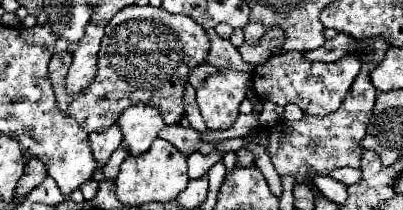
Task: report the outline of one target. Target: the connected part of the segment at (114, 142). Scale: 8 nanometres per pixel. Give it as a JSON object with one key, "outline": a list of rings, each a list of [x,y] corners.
{"outline":[[[115,123],[111,127],[107,127],[105,131],[97,131],[91,133],[91,149],[93,149],[93,157],[97,159],[97,165],[105,165],[109,155],[121,145],[121,127]]]}

